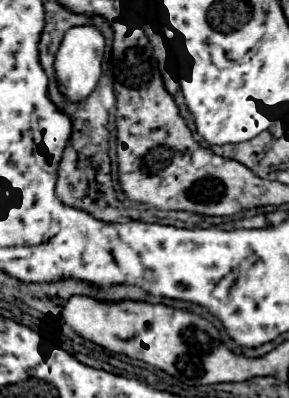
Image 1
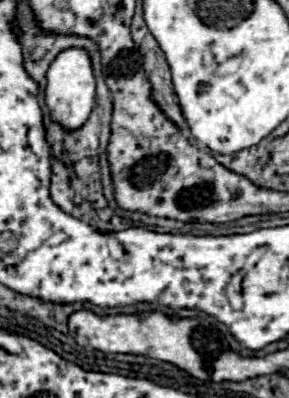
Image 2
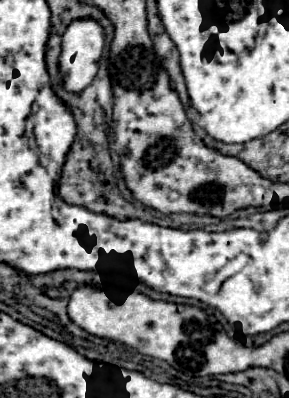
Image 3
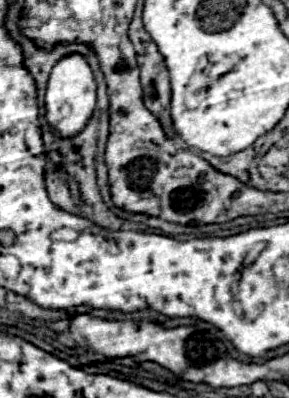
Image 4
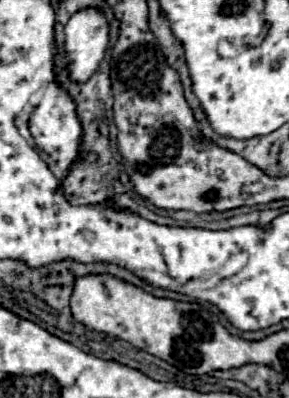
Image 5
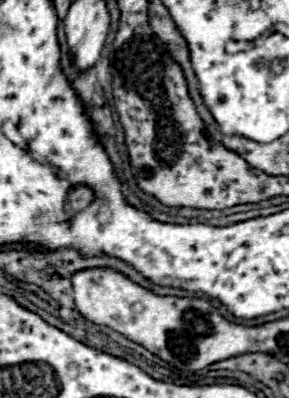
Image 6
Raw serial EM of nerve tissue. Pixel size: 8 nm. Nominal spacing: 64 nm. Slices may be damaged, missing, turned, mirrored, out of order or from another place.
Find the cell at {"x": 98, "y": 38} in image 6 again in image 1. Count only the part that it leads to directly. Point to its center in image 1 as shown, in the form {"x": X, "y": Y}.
{"x": 78, "y": 66}

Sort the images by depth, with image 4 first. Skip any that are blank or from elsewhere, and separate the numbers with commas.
4, 2, 1, 3, 5, 6

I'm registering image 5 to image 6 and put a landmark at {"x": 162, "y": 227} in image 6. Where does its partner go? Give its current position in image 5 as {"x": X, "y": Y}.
{"x": 159, "y": 225}

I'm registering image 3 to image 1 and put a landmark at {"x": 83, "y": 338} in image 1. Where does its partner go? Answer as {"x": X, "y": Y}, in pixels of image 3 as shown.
{"x": 86, "y": 337}

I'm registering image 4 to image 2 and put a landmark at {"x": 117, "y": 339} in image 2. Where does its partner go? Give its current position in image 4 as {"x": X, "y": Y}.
{"x": 118, "y": 339}

